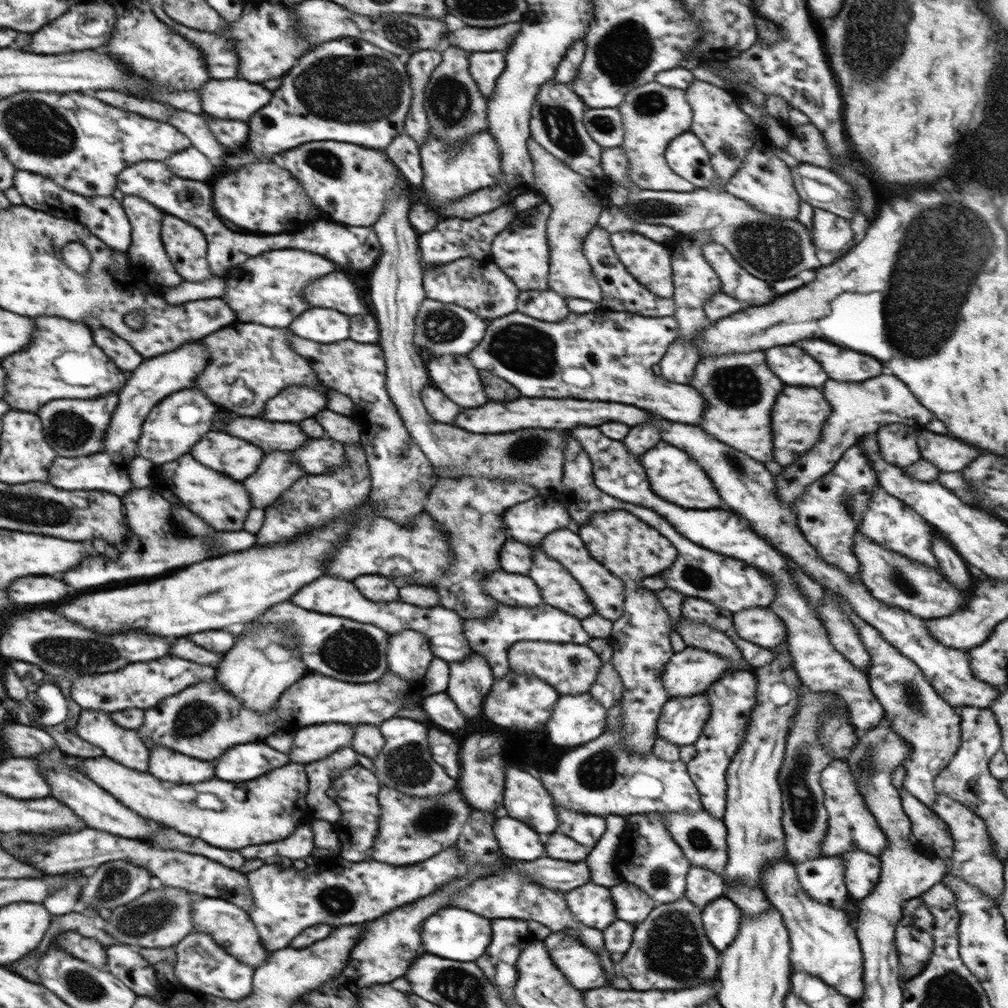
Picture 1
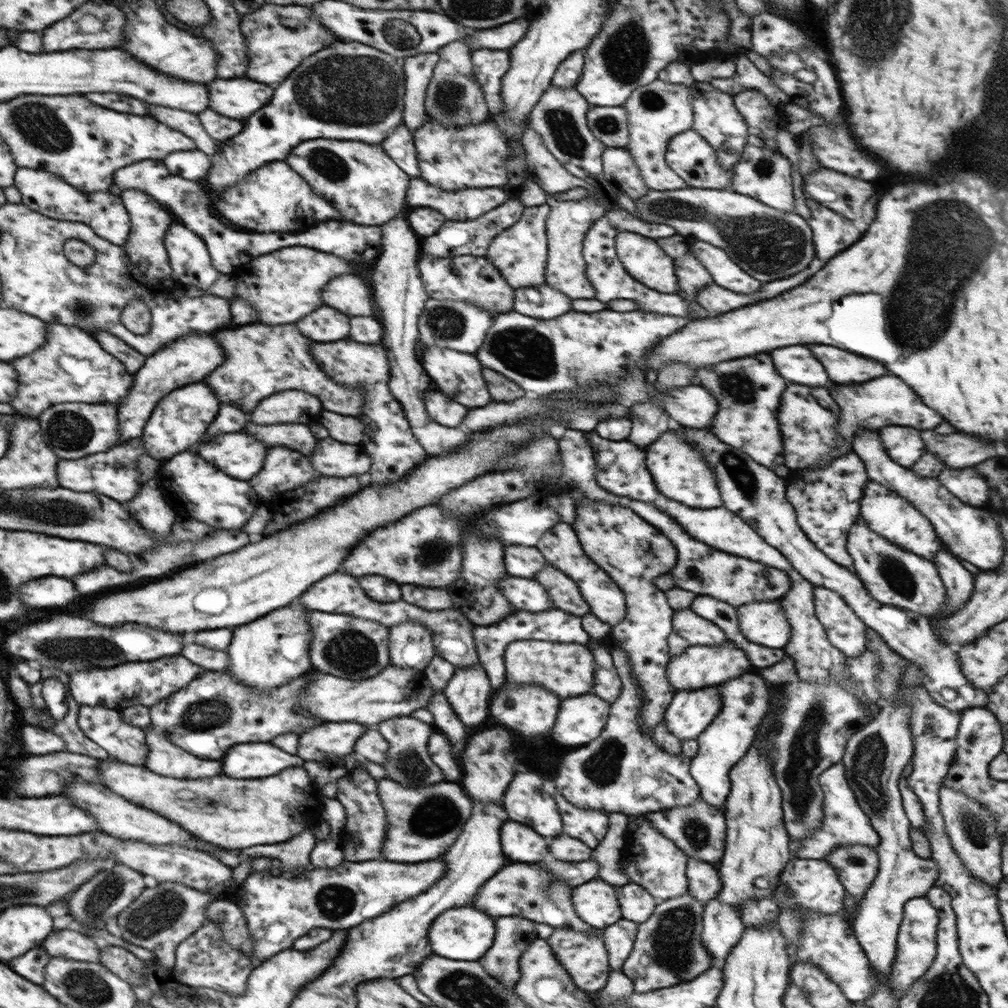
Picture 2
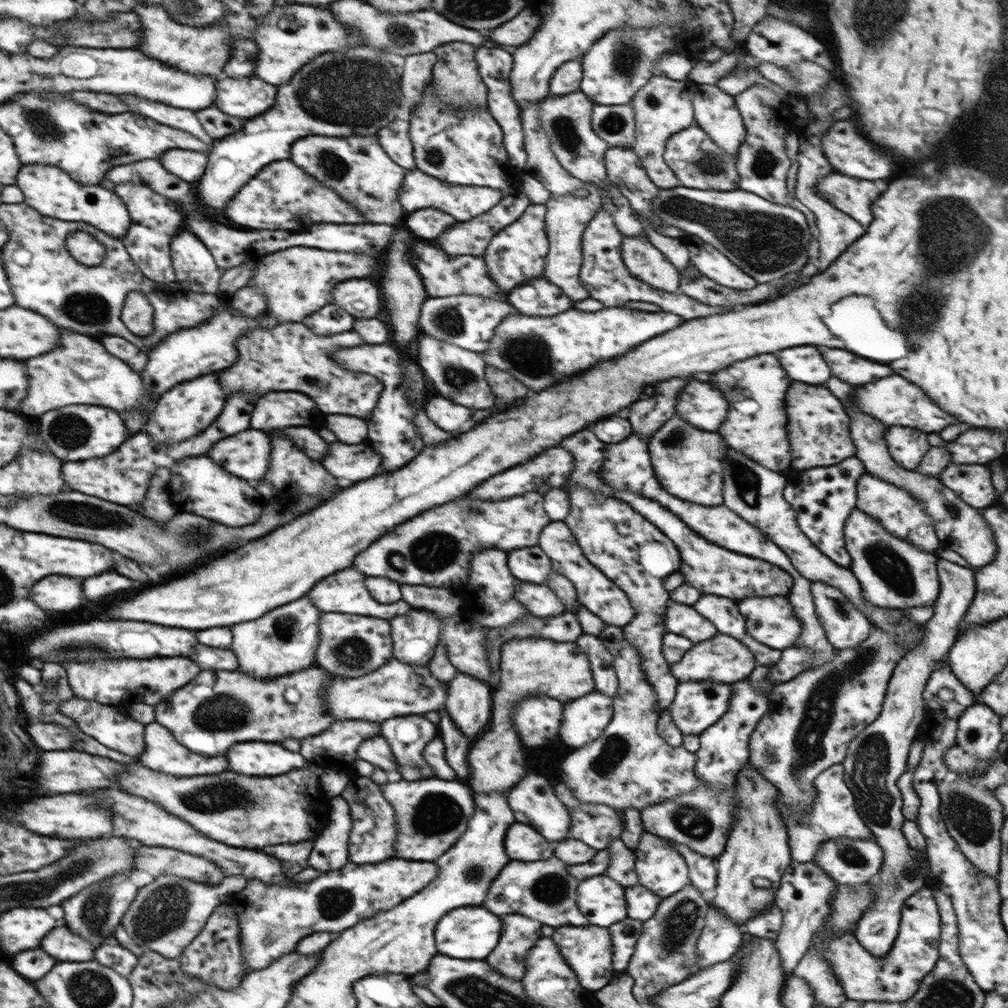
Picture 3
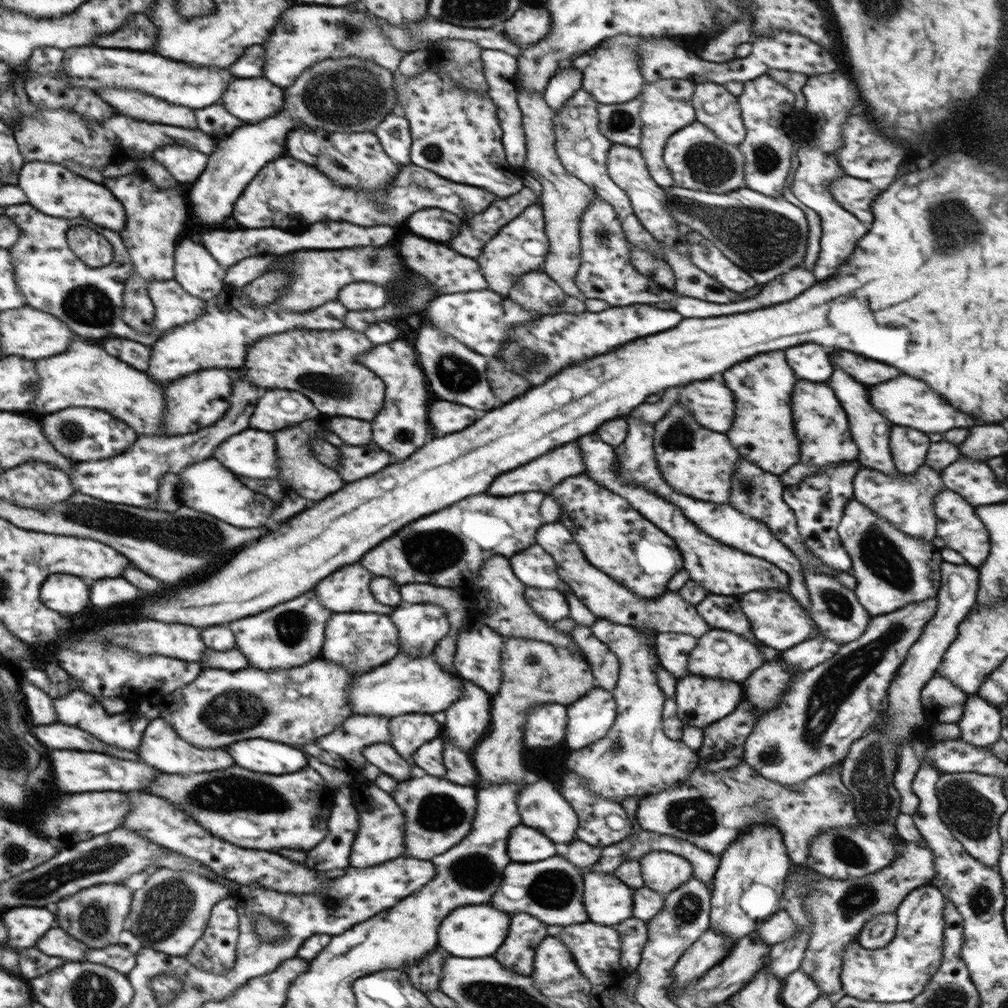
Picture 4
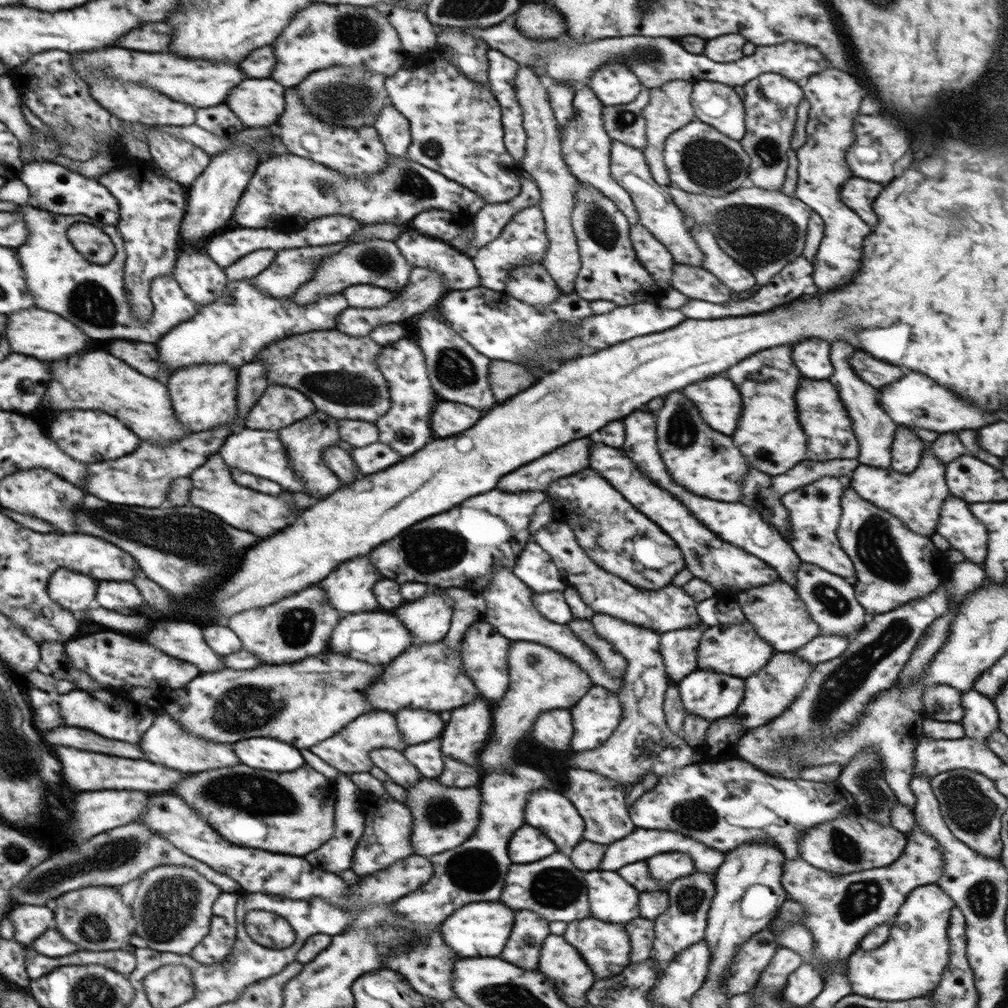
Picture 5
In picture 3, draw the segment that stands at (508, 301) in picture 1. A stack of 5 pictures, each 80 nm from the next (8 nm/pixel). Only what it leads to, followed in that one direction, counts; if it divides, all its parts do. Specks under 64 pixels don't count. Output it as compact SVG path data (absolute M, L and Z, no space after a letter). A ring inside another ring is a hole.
M414 238L414 244L410 249L411 263L420 274L427 296L432 298L444 298L458 295L483 296L490 300L507 300L508 291L502 290L490 276L488 267L482 257L472 255L449 255L436 248L432 242Z

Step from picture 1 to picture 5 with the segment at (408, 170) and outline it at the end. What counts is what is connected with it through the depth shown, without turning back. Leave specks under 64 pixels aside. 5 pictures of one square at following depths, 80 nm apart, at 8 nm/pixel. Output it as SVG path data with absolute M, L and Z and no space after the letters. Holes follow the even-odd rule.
M392 105L381 108L378 114L373 127L384 143L385 151L389 156L405 157L411 143L409 120Z

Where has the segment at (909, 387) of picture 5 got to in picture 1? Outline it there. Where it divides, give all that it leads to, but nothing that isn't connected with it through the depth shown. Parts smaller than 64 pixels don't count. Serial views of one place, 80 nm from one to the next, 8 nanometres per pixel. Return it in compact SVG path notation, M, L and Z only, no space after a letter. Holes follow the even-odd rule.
M880 373L862 382L828 380L824 384L824 398L830 402L832 414L828 422L824 424L818 444L812 448L812 452L804 454L800 460L783 467L782 474L774 476L779 499L792 507L794 513L796 513L795 501L806 493L806 489L812 483L816 483L816 480L821 477L826 477L837 461L842 458L843 453L859 443L860 438L864 438L866 434L875 434L882 426L894 423L917 426L921 429L928 422L936 420L936 416L920 404L904 381L894 375Z

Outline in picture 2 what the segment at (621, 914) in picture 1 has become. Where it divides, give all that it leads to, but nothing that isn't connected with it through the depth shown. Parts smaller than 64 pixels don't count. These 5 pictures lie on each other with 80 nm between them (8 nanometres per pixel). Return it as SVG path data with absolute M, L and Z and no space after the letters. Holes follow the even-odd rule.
M632 882L617 887L616 893L618 893L622 919L634 923L646 922L659 902L642 886Z

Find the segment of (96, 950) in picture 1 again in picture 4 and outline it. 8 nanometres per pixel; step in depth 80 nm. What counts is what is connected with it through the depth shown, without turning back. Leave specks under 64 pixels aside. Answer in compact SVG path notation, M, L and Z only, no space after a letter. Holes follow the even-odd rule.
M60 927L48 931L48 938L42 938L42 940L44 942L40 942L38 948L43 951L43 954L62 958L64 961L84 961L84 957L91 949L84 942L80 942L80 940L76 940L76 938L66 934Z

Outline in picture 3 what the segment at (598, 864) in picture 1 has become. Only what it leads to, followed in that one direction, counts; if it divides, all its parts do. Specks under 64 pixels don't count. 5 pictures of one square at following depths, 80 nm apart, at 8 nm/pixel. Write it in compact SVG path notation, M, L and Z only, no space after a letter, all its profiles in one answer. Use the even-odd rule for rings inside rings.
M611 838L608 843L609 867L603 872L615 880L620 886L638 885L638 877L634 870L635 851L626 847L622 838Z

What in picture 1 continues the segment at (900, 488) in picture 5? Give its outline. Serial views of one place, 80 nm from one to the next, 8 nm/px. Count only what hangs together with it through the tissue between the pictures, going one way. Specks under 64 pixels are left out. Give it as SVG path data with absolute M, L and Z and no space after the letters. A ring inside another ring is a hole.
M878 487L872 495L867 509L865 510L859 531L872 542L876 542L882 547L888 548L892 553L897 553L912 561L919 562L938 570L939 562L933 554L932 544L934 536L934 526L923 516L920 516L911 506L897 500L895 496L886 493L881 487Z

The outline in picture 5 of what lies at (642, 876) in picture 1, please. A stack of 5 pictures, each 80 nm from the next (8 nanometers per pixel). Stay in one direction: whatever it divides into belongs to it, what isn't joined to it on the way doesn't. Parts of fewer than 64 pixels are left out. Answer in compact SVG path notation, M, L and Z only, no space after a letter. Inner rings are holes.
M665 852L647 858L646 864L650 876L657 880L659 888L668 892L669 886L679 878L694 873L694 861L687 854L681 852Z

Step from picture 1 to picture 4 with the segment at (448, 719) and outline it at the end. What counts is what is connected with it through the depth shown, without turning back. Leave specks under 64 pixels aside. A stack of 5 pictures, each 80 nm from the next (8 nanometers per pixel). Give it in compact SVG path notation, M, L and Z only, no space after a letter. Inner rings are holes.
M444 741L444 766L448 768L445 778L462 786L475 786L479 776L475 766L470 764L466 752L460 750L456 744Z

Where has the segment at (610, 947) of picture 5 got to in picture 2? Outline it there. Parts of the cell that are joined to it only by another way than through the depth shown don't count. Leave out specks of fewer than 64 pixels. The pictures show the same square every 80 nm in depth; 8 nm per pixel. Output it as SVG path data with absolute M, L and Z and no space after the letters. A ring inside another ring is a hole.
M555 929L552 936L548 938L548 944L552 946L558 963L572 977L574 984L588 993L601 991L606 986L609 972L612 970L601 935L601 930L596 930L595 934L592 935L586 935L586 933L578 933L572 929Z

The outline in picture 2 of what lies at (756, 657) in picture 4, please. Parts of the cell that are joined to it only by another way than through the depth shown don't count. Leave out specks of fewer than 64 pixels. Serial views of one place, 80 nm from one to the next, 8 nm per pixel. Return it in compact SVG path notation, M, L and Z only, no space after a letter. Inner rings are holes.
M731 640L712 646L688 646L682 654L673 656L666 667L666 674L675 691L700 689L702 686L719 685L731 678L755 671L745 652Z

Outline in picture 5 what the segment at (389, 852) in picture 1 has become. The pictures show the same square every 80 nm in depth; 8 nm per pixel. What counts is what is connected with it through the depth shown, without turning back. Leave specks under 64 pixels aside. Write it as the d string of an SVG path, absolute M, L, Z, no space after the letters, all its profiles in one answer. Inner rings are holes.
M421 777L420 782L407 788L405 805L413 818L411 843L421 857L455 849L475 833L479 825L481 794L478 787L456 788L442 784L438 779Z

